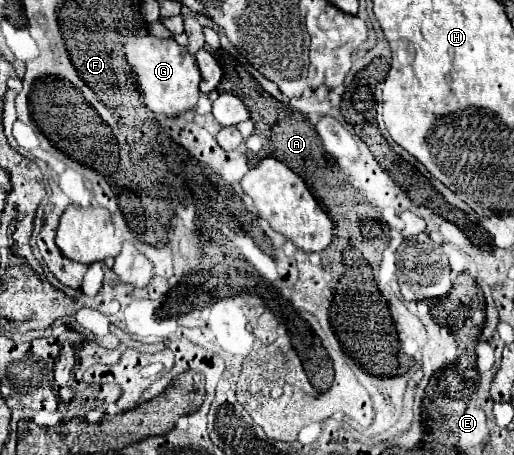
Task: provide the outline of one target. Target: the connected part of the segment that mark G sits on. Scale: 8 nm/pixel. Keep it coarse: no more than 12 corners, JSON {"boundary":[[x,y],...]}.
{"boundary":[[130,36],[126,58],[154,114],[196,106],[200,70],[174,38]]}

